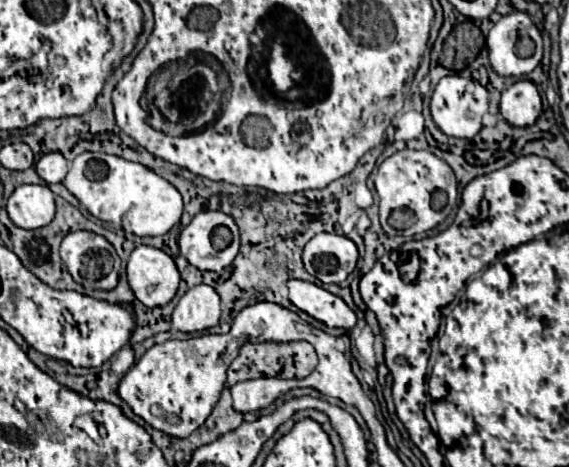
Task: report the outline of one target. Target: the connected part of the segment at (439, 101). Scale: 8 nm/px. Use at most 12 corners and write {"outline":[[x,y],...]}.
{"outline":[[451,74],[433,90],[431,116],[447,136],[473,138],[487,90]]}

